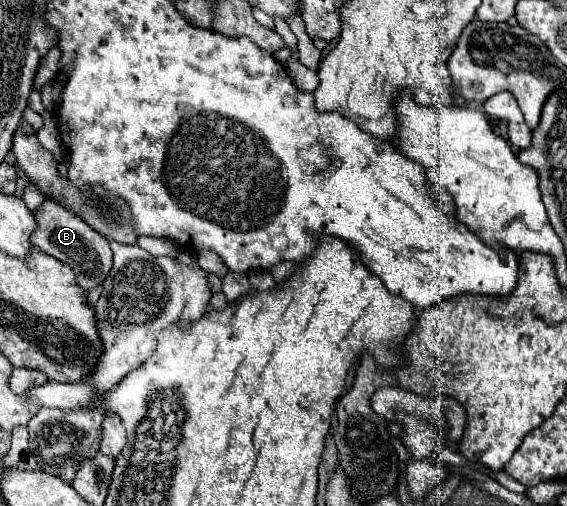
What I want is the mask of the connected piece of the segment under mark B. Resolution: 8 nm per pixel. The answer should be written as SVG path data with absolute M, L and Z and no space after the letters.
M43 200L43 204L33 212L37 228L31 234L31 244L45 254L57 258L63 264L69 264L75 270L77 284L83 288L83 292L91 292L95 286L99 286L111 266L113 266L113 252L109 248L109 242L97 234L89 224L85 224L79 216L69 212L67 208L59 206L55 200Z

